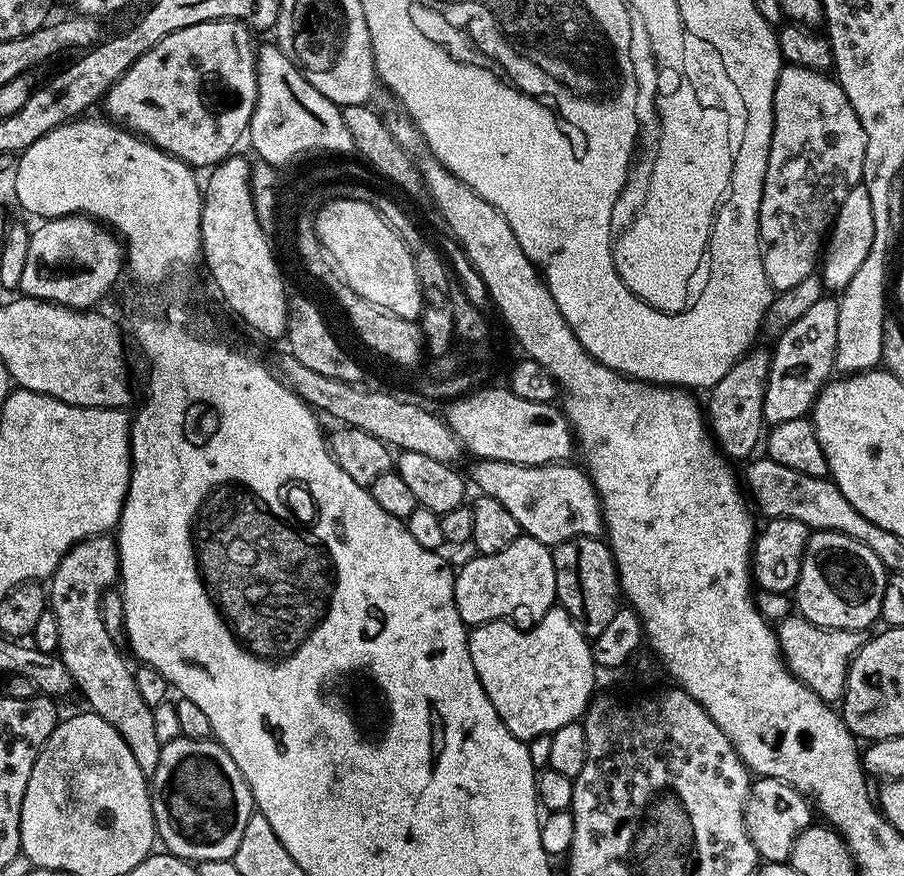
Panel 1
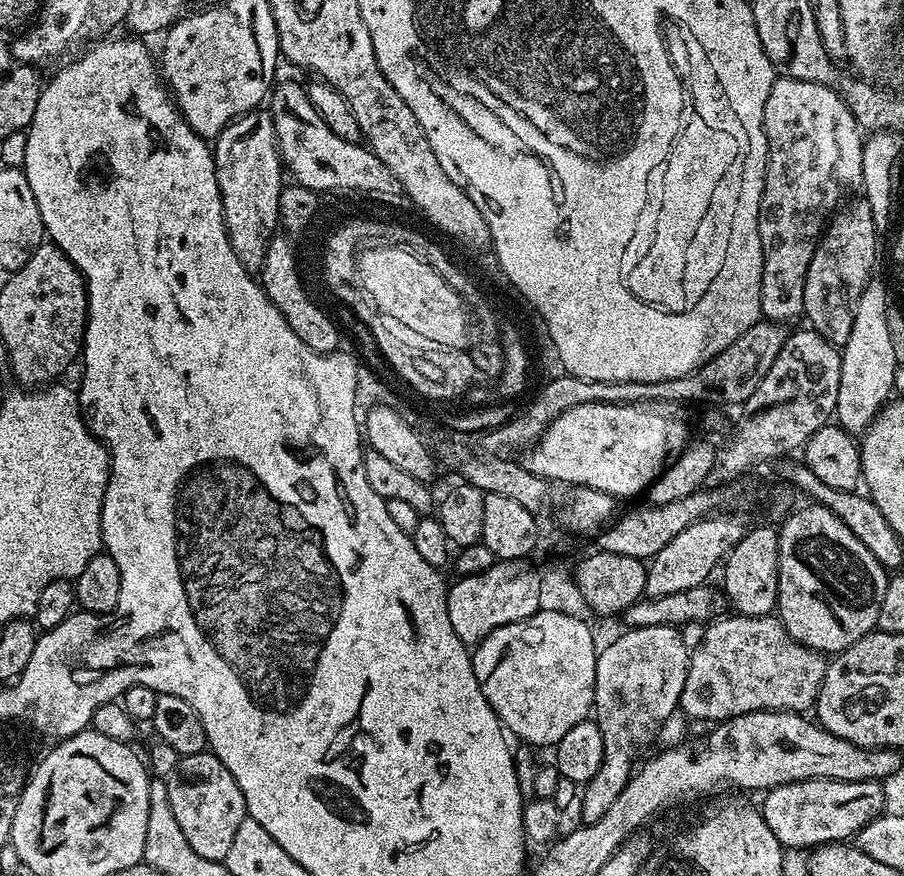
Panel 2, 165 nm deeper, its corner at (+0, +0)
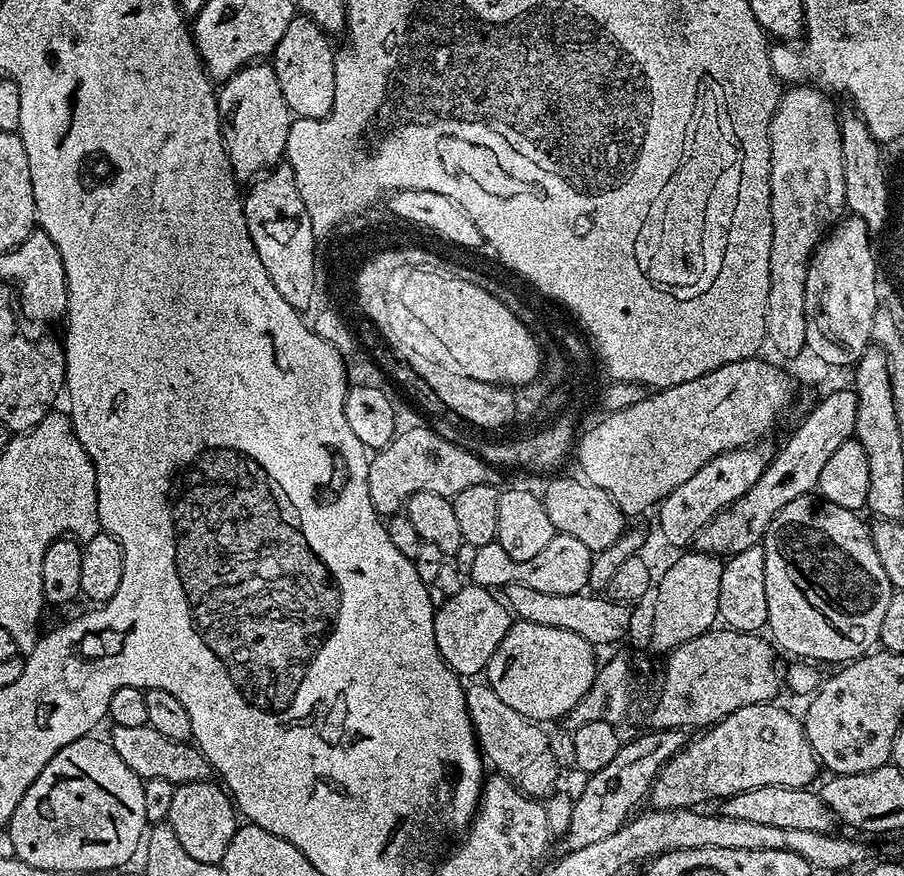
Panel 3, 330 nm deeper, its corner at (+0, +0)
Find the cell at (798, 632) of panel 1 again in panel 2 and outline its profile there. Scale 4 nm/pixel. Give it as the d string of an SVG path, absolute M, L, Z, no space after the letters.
M728 614L716 618L704 629L700 645L691 649L686 660L684 689L678 708L696 720L723 722L747 712L807 713L816 703L816 696L828 669L828 660L805 644L799 644L786 630L779 615L742 616Z

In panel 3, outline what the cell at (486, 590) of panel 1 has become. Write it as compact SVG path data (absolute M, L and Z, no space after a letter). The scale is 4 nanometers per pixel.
M468 584L458 589L444 605L436 608L434 638L442 658L456 671L457 676L476 678L479 672L481 675L487 669L494 650L498 650L502 638L506 638L513 623L514 616L499 595L496 597L488 588Z

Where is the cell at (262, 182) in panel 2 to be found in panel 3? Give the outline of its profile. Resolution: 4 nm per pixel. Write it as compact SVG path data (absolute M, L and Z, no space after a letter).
M271 63L247 64L223 81L216 108L220 112L226 154L237 181L255 181L285 159L294 117L286 106L286 98L282 98L282 86L278 86L278 74Z

